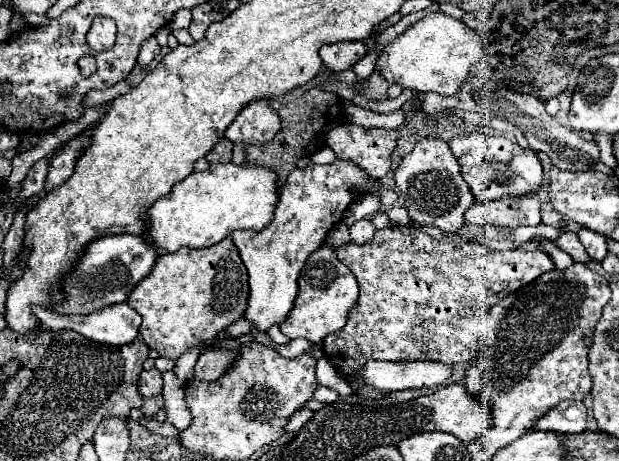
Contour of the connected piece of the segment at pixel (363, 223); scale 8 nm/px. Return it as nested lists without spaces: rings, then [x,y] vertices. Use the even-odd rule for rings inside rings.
[[[363,218],[363,220],[357,220],[349,228],[349,232],[351,232],[351,238],[355,244],[369,244],[369,242],[373,242],[377,228],[373,226],[373,222],[369,218]]]

